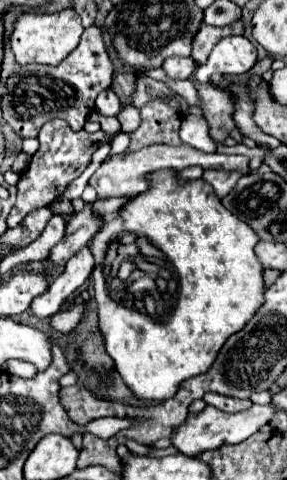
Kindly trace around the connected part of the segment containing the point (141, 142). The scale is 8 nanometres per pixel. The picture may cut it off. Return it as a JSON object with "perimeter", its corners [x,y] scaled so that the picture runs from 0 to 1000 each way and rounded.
{"perimeter":[[[526,210],[491,223],[491,260],[456,277],[456,302],[443,315],[477,315],[512,302],[582,298],[631,302],[624,260],[631,240],[582,223],[568,210]]]}

